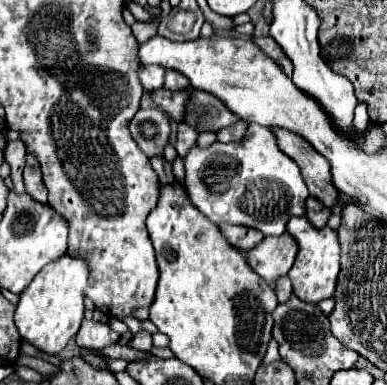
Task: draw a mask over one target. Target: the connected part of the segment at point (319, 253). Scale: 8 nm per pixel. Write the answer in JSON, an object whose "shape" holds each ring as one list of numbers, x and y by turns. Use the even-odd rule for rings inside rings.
{"shape":[[291,217,287,223,287,231,295,237,295,241,299,245,297,259,289,271,289,279,293,283,293,293,307,303,319,303,323,299,333,297,337,273,339,273,337,231,333,231,331,227,315,229,315,227,311,227,307,217]]}

